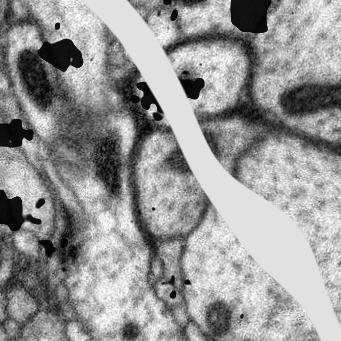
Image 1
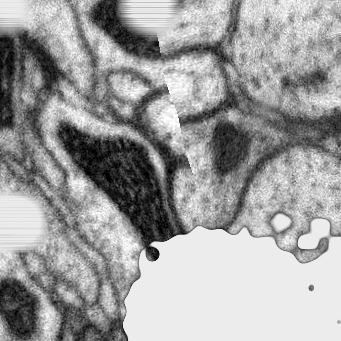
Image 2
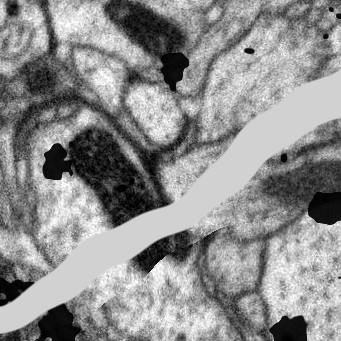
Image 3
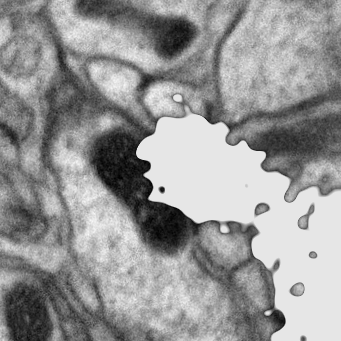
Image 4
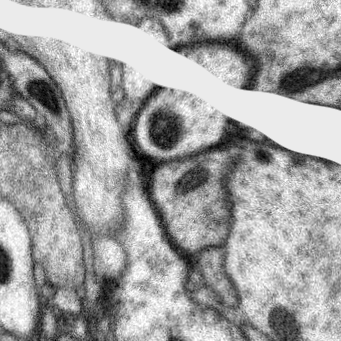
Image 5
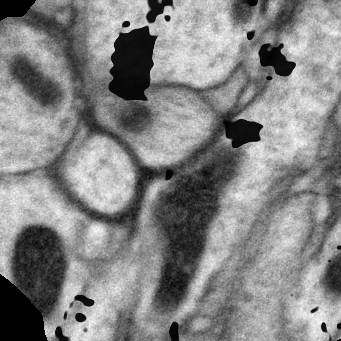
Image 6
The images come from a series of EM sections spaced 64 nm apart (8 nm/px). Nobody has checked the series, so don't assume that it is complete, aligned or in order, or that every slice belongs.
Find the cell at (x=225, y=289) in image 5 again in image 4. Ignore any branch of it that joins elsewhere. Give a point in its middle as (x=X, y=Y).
(x=228, y=244)

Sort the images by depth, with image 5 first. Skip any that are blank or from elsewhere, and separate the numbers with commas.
5, 1, 6, 2, 4, 3

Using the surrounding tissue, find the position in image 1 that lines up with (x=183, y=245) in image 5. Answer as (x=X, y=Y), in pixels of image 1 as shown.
(x=148, y=232)

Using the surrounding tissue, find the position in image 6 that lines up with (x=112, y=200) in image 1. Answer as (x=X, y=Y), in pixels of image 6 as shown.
(x=220, y=170)

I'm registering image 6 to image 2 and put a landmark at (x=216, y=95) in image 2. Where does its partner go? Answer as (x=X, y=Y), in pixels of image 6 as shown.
(x=99, y=144)

